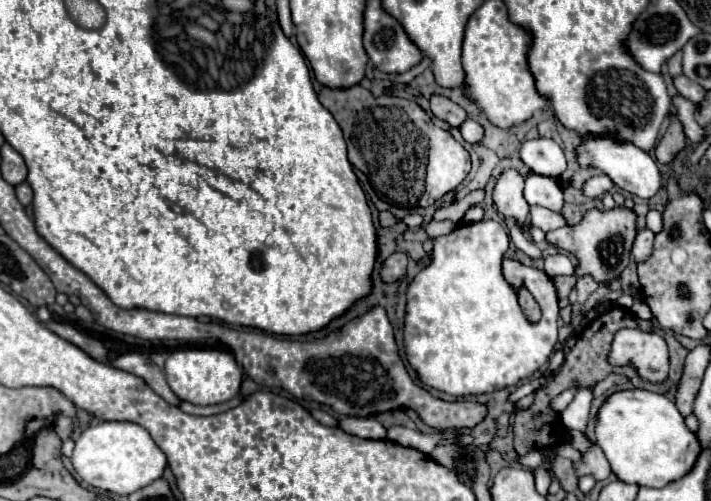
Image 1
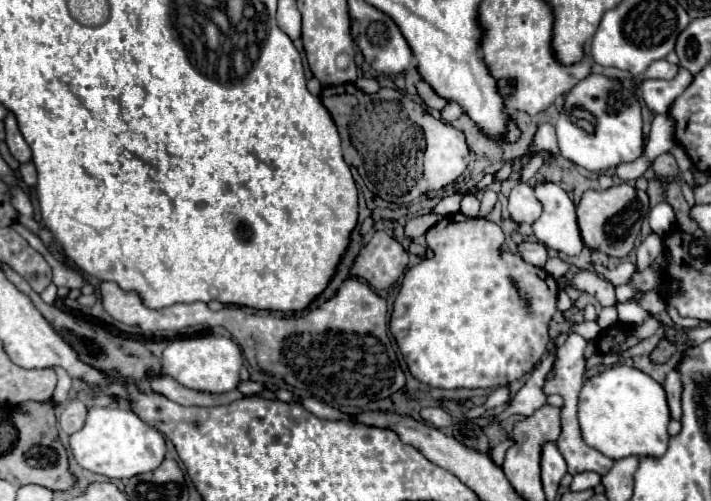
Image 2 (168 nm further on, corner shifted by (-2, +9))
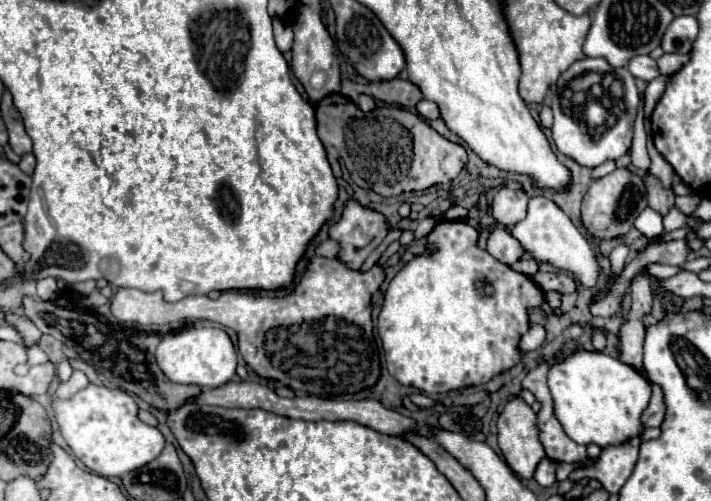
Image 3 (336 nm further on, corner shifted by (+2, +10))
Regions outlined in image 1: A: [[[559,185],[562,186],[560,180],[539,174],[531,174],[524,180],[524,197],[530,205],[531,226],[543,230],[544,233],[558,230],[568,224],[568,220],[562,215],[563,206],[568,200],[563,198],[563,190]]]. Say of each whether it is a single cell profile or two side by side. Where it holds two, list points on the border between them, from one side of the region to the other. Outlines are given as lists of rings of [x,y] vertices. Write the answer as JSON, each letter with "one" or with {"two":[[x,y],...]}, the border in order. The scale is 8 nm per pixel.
{"A":{"two":[[530,205],[538,204],[561,214]]}}

